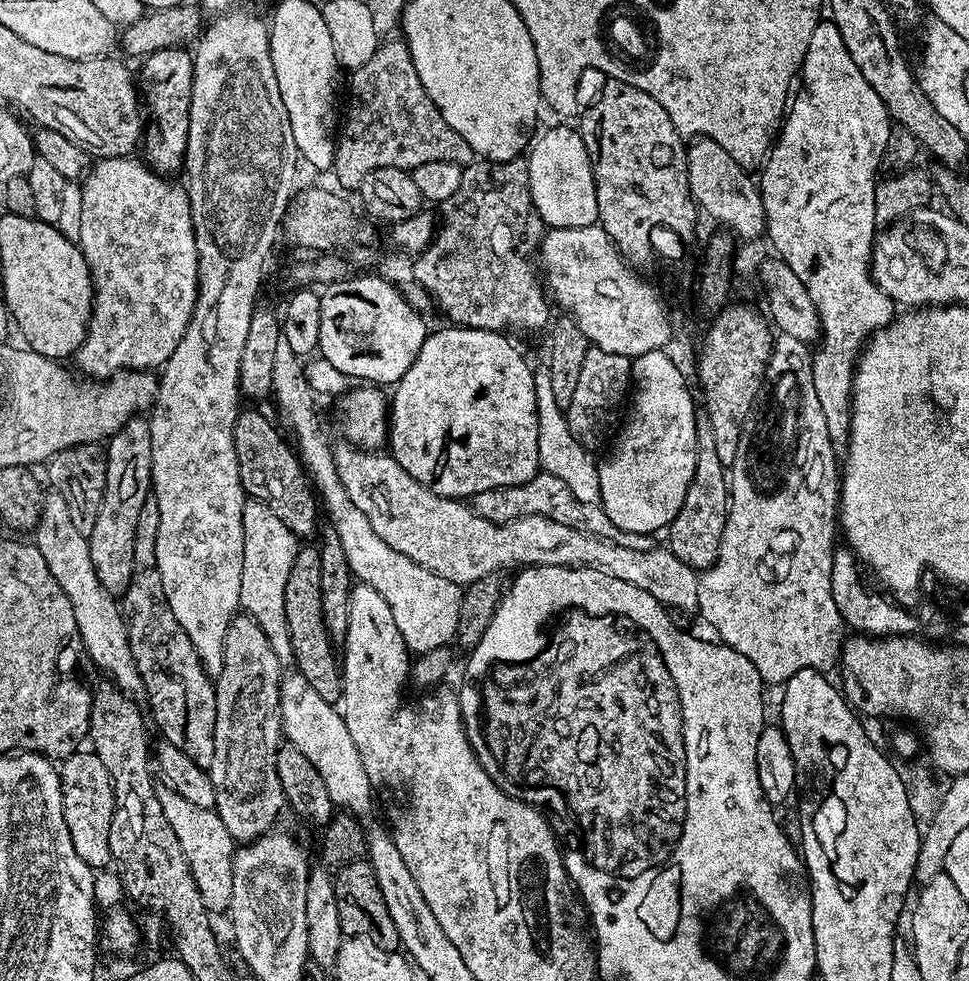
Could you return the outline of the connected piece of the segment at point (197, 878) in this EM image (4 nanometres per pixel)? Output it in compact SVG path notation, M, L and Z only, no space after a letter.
M167 783L156 785L158 802L162 802L162 814L166 814L166 822L174 834L178 834L178 842L182 846L182 854L186 854L186 862L190 862L190 874L194 874L194 882L198 882L198 894L202 894L202 902L206 902L209 913L227 913L232 907L232 856L238 844L226 830L226 822L213 809L202 809L188 802L182 794L178 794Z

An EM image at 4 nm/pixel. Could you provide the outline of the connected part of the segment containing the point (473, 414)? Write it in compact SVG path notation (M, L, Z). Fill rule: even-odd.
M447 327L441 332L433 331L424 339L422 350L418 350L418 358L414 358L410 370L406 370L400 383L395 385L396 397L393 395L390 400L390 455L400 463L402 470L406 470L406 474L410 474L410 478L422 482L422 486L426 486L434 494L448 496L451 500L471 498L483 492L494 492L497 488L509 488L512 484L524 484L531 480L540 468L533 365L530 366L524 361L523 354L508 341L511 339L507 335L481 328Z

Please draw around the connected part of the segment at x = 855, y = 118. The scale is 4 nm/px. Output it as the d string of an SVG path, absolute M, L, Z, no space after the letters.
M817 23L814 34L810 34L802 80L803 76L804 89L795 93L787 109L782 127L759 173L758 187L767 239L772 239L775 255L784 260L798 278L802 278L802 286L806 286L818 310L822 335L818 347L812 352L814 391L818 394L832 442L844 446L848 443L848 431L852 429L852 380L856 377L856 361L872 333L887 328L894 319L893 301L875 284L870 271L872 245L878 235L874 218L876 171L881 171L883 152L894 124L886 106L882 106L882 98L874 94L870 82L862 76L862 70L854 64L836 24Z

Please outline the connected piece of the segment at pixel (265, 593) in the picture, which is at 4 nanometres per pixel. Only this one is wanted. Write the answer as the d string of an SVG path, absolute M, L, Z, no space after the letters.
M249 499L242 510L244 531L244 561L240 583L240 603L245 613L251 614L262 626L274 654L281 662L292 660L290 630L286 626L286 578L290 578L290 566L298 551L298 538L284 525L282 518L265 504Z

